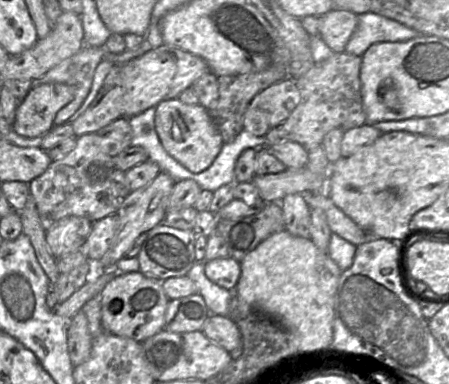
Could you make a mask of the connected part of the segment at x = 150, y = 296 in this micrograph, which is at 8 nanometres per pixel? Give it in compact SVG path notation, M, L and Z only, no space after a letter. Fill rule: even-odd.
M141 271L117 273L101 292L102 327L111 334L143 342L164 329L169 300L162 288L162 281ZM115 299L122 301L122 309L118 313L110 310L110 304Z

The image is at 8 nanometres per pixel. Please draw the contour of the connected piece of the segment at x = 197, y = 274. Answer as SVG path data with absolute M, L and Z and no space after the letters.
M196 261L186 275L197 285L198 293L203 297L210 314L230 316L232 291L209 280L203 262Z

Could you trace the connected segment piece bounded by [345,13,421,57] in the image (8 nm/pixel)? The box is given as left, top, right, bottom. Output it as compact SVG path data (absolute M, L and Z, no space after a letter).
M374 13L358 16L358 26L345 53L362 57L374 44L382 42L406 42L421 34L403 24Z

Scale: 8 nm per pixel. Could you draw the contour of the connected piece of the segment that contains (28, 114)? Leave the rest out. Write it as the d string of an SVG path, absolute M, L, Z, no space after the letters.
M46 83L32 88L24 99L19 100L12 130L27 138L45 135L53 128L56 114L72 99L73 88L62 83Z

